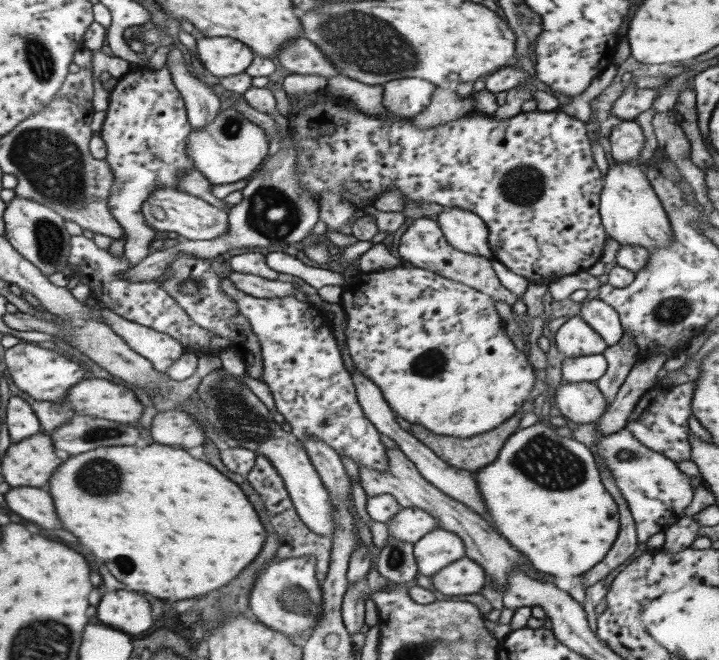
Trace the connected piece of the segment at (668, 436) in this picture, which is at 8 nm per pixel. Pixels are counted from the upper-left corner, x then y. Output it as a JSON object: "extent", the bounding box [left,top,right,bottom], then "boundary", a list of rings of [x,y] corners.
{"extent":[624,380,693,463],"boundary":[[[690,380],[673,386],[654,385],[635,401],[624,428],[631,431],[631,436],[639,440],[643,446],[655,450],[654,452],[665,456],[673,463],[690,461],[691,445],[687,439],[687,430],[689,430],[687,418],[691,412],[693,391],[693,381]]]}

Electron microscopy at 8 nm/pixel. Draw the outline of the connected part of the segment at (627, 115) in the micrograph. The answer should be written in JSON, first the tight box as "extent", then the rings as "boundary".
{"extent":[610,85,657,121],"boundary":[[[629,85],[613,101],[610,114],[622,121],[633,121],[638,114],[652,108],[657,88],[637,88]]]}

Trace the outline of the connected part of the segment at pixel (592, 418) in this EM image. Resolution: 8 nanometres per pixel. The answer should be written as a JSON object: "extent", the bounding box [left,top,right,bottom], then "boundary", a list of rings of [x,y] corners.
{"extent":[554,382,609,424],"boundary":[[[559,382],[554,400],[560,415],[575,424],[595,422],[609,405],[601,391],[589,382]]]}

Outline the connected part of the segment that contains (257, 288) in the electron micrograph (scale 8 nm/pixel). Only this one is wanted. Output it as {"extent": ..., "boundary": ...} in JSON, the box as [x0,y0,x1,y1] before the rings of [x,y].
{"extent":[226,269,297,298],"boundary":[[[230,269],[227,270],[226,278],[235,288],[255,298],[283,298],[289,294],[293,295],[297,287],[294,283],[267,280],[253,274],[239,274]]]}

